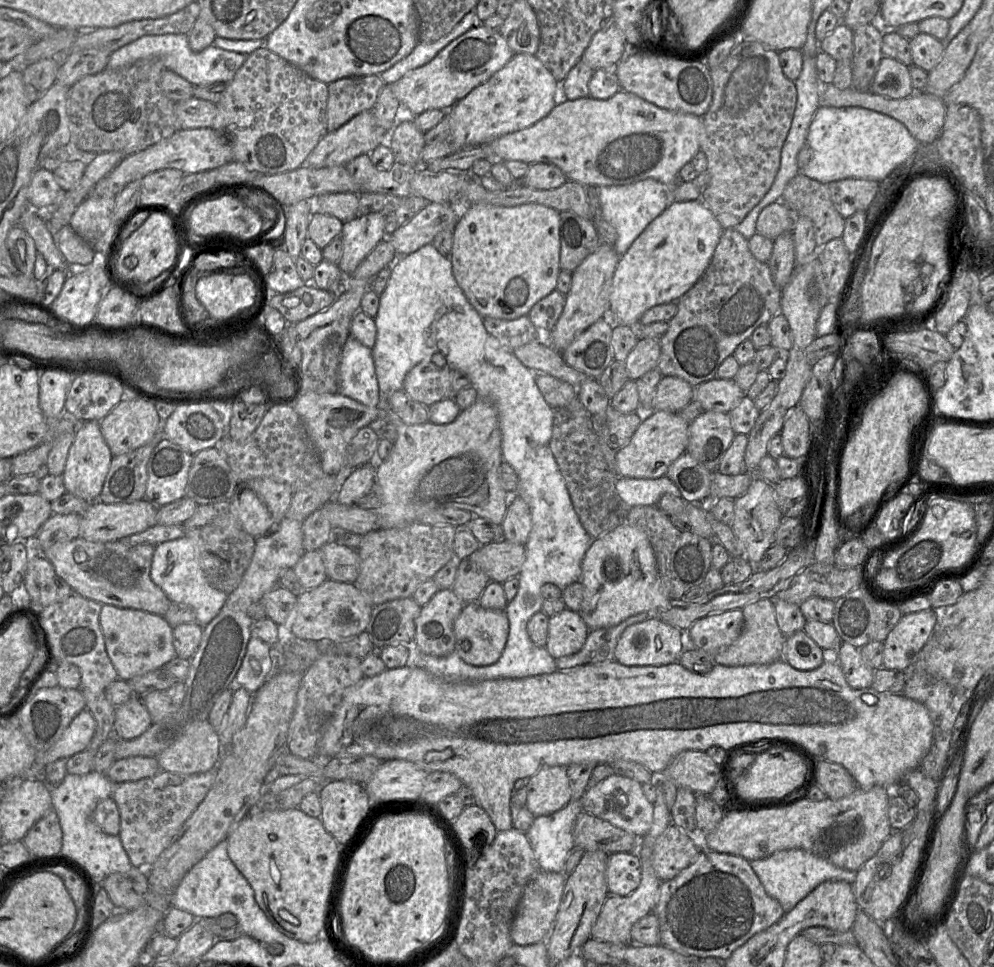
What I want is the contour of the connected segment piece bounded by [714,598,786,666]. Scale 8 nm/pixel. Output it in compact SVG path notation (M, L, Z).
M762 598L742 608L744 625L740 636L726 649L714 656L714 663L723 666L745 666L769 664L783 658L785 636L780 631L776 616L774 600Z

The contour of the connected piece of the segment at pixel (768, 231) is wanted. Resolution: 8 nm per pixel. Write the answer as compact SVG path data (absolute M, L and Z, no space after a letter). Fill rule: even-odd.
M782 201L766 206L756 222L756 233L775 240L785 232L792 232L795 228L795 215Z

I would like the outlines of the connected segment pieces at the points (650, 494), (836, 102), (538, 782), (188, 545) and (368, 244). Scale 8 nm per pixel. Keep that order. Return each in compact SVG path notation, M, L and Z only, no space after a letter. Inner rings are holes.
M666 475L651 479L619 477L615 489L621 504L627 508L658 506L660 498L666 493L682 497L678 487Z
M823 84L821 88L821 106L835 108L860 107L890 116L903 123L919 144L936 142L942 131L946 112L946 105L943 100L926 92L914 92L907 98L891 99L874 94L871 91L858 91L851 87L840 90L832 84Z
M545 767L528 780L526 807L535 816L550 815L572 800L567 767Z
M182 537L165 541L155 546L150 577L173 603L187 604L196 612L196 622L205 626L212 621L224 606L228 595L212 587L200 565L200 552L195 540Z
M370 213L344 222L341 239L343 253L338 267L348 276L385 238L384 225L386 216L381 213Z

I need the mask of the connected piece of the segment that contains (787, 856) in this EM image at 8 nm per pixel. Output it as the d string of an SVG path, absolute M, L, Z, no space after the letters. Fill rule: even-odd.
M803 849L777 851L767 858L749 861L749 864L767 894L781 904L785 913L791 911L799 901L825 881L841 880L853 884L857 872L839 868Z

